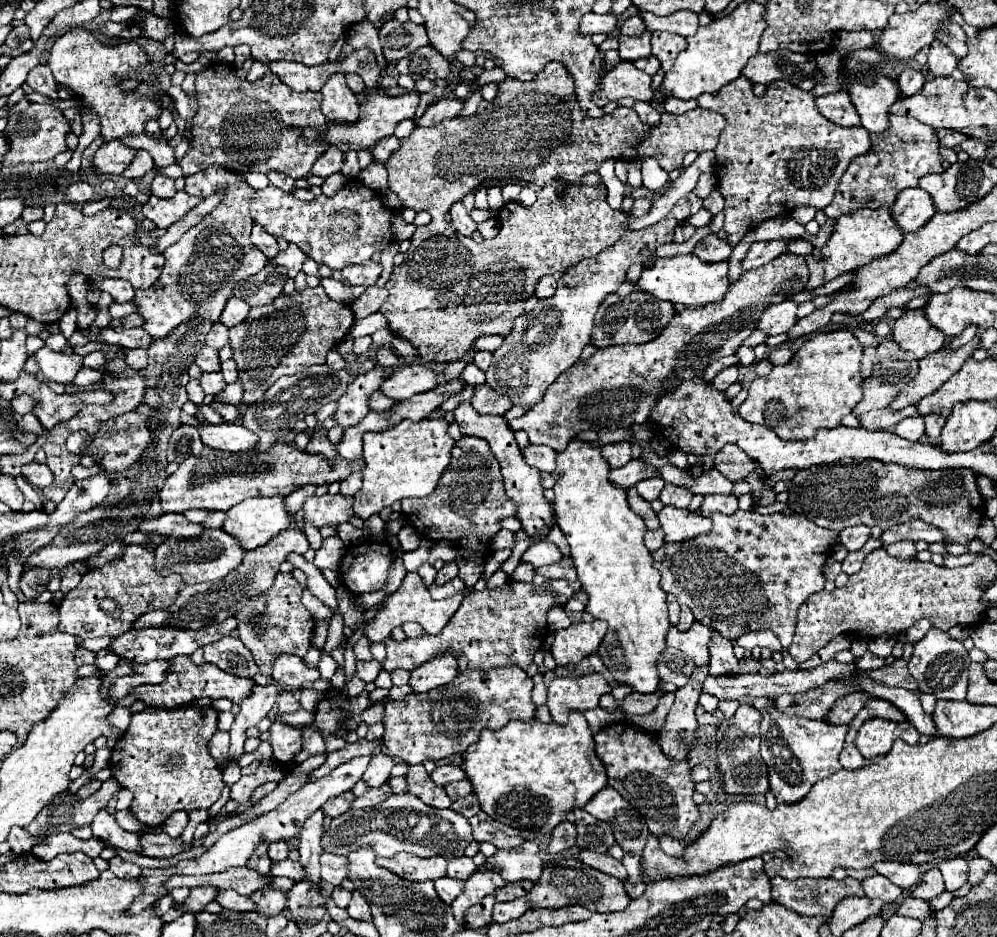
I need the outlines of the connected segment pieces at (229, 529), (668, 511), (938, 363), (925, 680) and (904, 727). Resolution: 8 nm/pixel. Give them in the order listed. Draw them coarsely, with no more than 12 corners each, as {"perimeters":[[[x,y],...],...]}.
{"perimeters":[[[284,496],[250,498],[222,530],[254,550],[290,524]],[[664,506],[658,512],[666,542],[690,540],[712,528],[712,520]],[[980,338],[920,358],[920,372],[888,408],[902,410],[936,392]],[[930,628],[908,662],[920,692],[966,698],[970,656]],[[868,720],[856,736],[868,760],[890,752],[894,740],[916,744],[910,722]]]}

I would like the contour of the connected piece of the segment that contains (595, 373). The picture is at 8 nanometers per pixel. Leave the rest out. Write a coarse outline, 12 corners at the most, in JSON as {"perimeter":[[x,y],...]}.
{"perimeter":[[804,256],[744,272],[656,340],[596,350],[522,418],[562,452],[646,424],[666,390],[736,354],[802,292]]}

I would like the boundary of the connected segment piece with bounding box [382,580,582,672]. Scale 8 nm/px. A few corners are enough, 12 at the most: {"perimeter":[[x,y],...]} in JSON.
{"perimeter":[[506,582],[464,594],[436,636],[384,640],[382,668],[448,652],[458,672],[520,666],[542,648],[546,614],[582,590]]}

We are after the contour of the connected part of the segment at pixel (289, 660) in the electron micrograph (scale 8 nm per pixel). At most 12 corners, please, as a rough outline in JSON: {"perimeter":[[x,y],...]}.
{"perimeter":[[280,654],[272,676],[280,686],[298,690],[320,674],[302,658]]}

